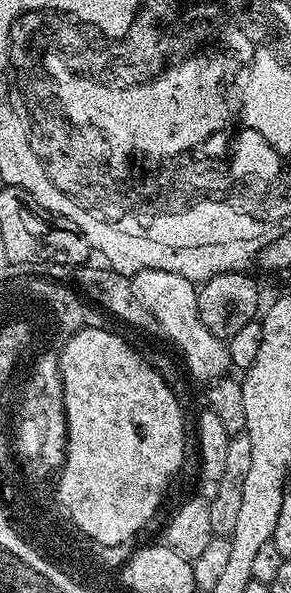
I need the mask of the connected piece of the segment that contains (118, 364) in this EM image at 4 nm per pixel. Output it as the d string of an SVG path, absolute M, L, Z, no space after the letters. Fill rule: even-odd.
M86 327L77 331L69 339L60 354L60 375L64 383L64 411L67 414L67 450L64 454L64 463L59 471L58 495L59 502L69 518L72 519L86 537L92 537L104 545L120 544L137 537L136 533L151 520L160 506L160 501L166 498L169 482L177 477L179 466L186 453L184 446L184 412L185 407L175 398L173 387L168 386L166 380L159 374L157 367L144 358L124 338L115 334L115 329Z

